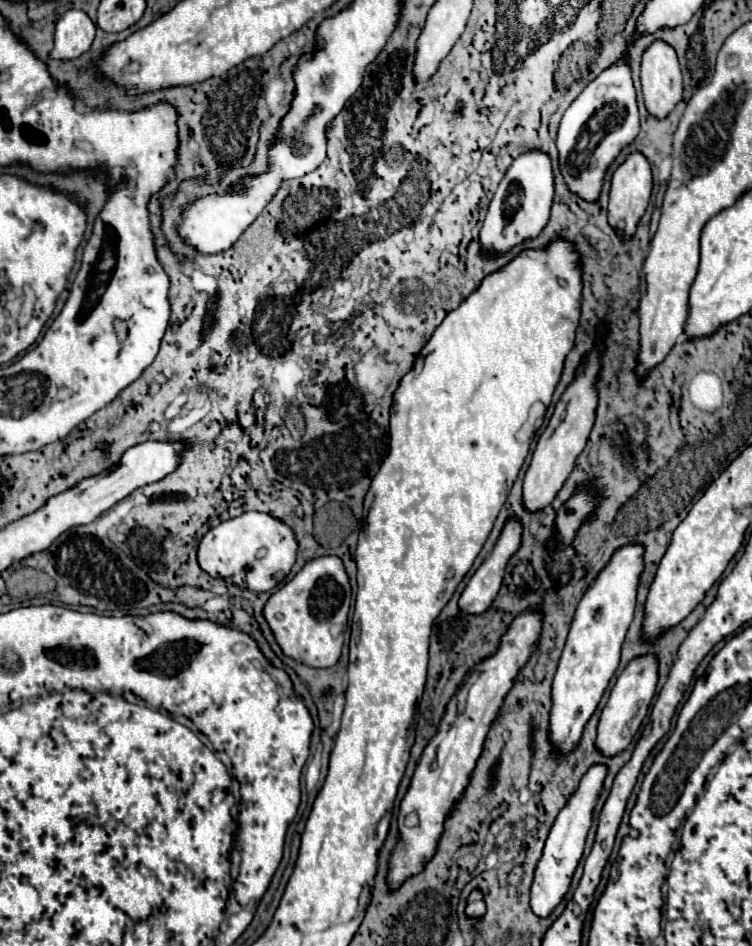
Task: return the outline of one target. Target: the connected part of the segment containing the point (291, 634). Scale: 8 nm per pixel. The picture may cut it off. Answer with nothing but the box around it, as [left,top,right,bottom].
[263,556,351,668]

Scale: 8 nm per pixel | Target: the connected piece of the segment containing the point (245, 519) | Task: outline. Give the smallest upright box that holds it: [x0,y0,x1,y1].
[197,512,297,592]

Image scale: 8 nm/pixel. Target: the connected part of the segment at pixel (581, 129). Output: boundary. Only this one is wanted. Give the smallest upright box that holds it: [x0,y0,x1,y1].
[557,54,639,202]

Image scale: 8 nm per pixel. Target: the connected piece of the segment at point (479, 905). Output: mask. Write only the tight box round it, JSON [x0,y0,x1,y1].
[465,890,485,920]

